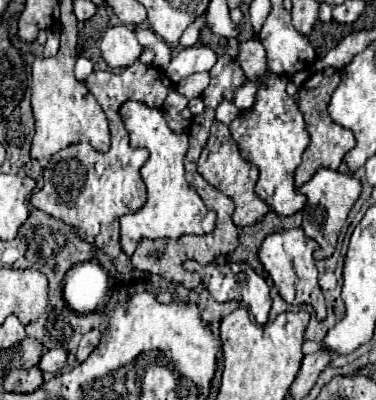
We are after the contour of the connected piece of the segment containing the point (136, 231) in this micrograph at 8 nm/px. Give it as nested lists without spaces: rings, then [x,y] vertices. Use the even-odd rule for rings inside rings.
[[[125,102],[119,110],[121,120],[129,132],[133,148],[147,148],[149,160],[141,168],[141,178],[147,186],[147,204],[135,214],[121,218],[121,250],[131,256],[143,238],[179,238],[185,234],[209,234],[215,226],[213,210],[205,208],[203,200],[193,192],[185,180],[183,158],[187,154],[187,134],[175,134],[159,108],[149,108],[141,102]]]

